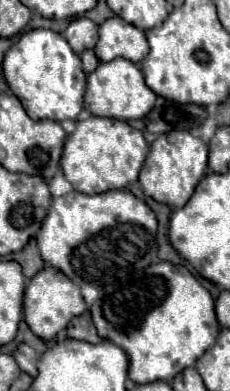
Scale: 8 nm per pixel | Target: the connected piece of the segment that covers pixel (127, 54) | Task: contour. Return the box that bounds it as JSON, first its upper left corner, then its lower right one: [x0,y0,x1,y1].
[95,17,149,63]

